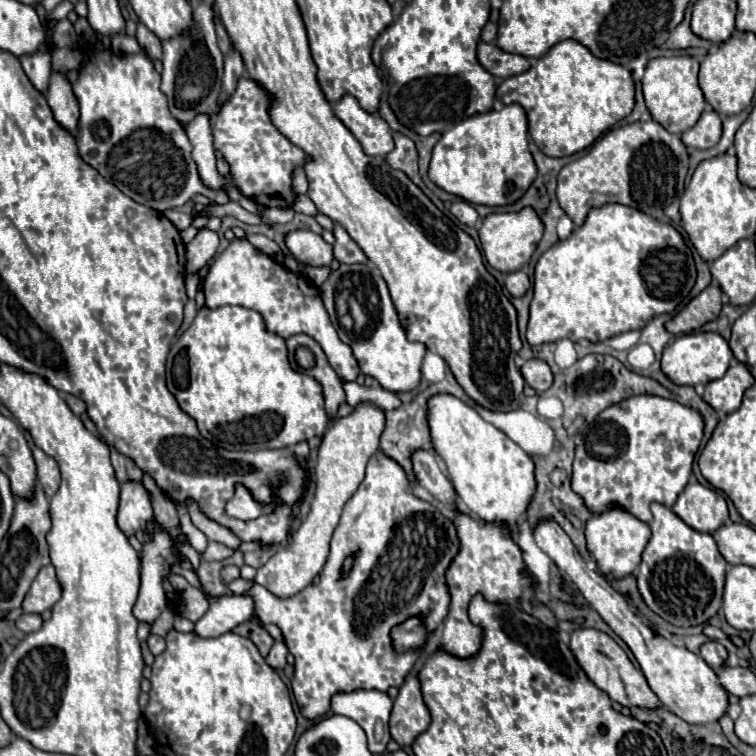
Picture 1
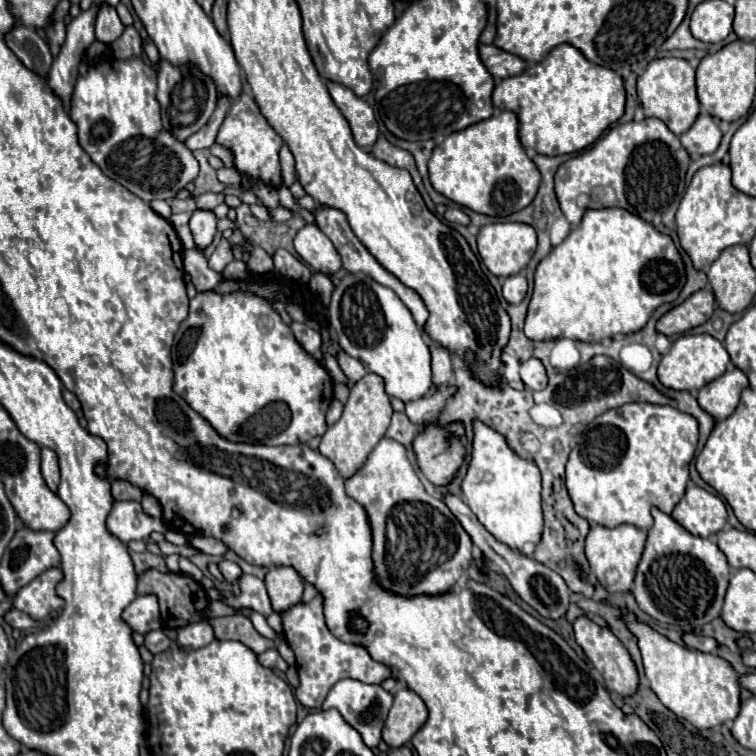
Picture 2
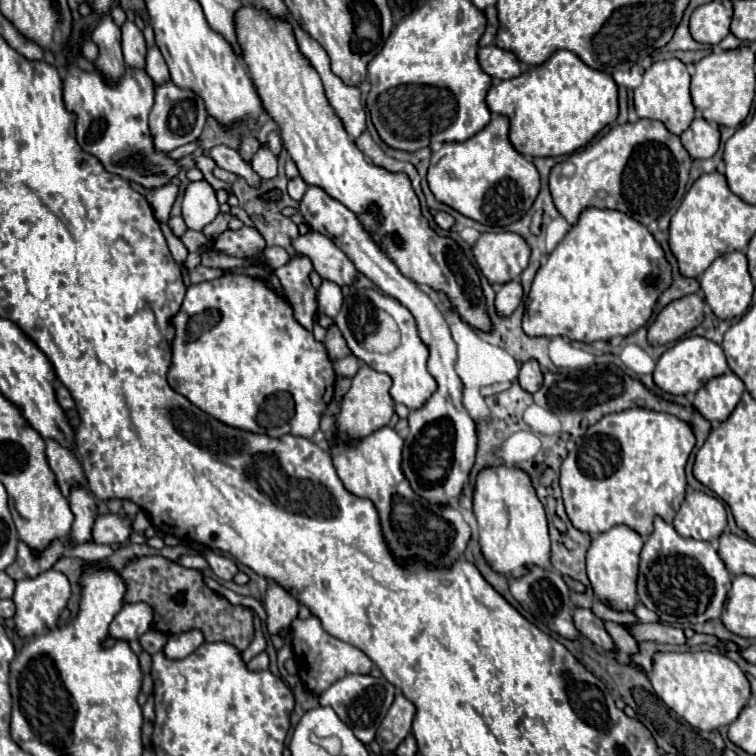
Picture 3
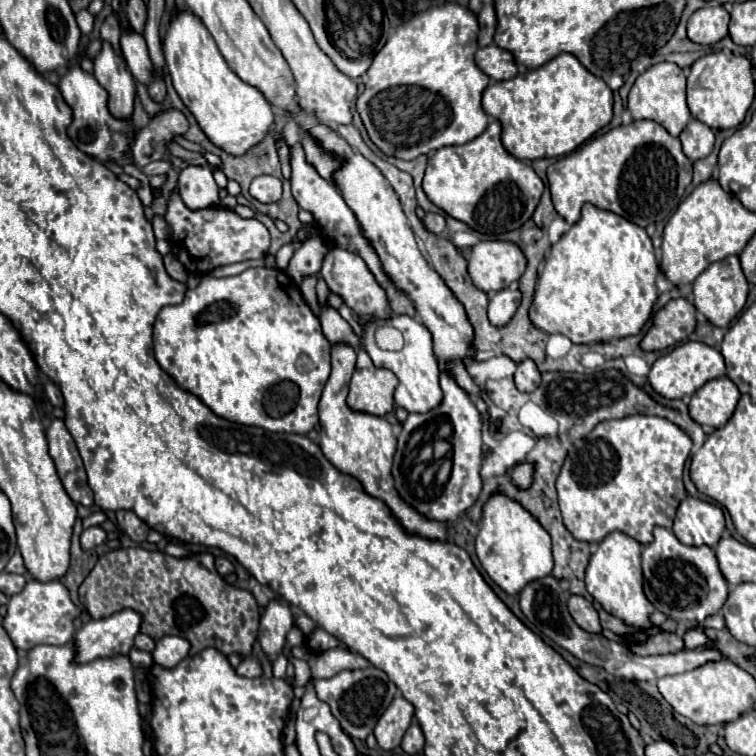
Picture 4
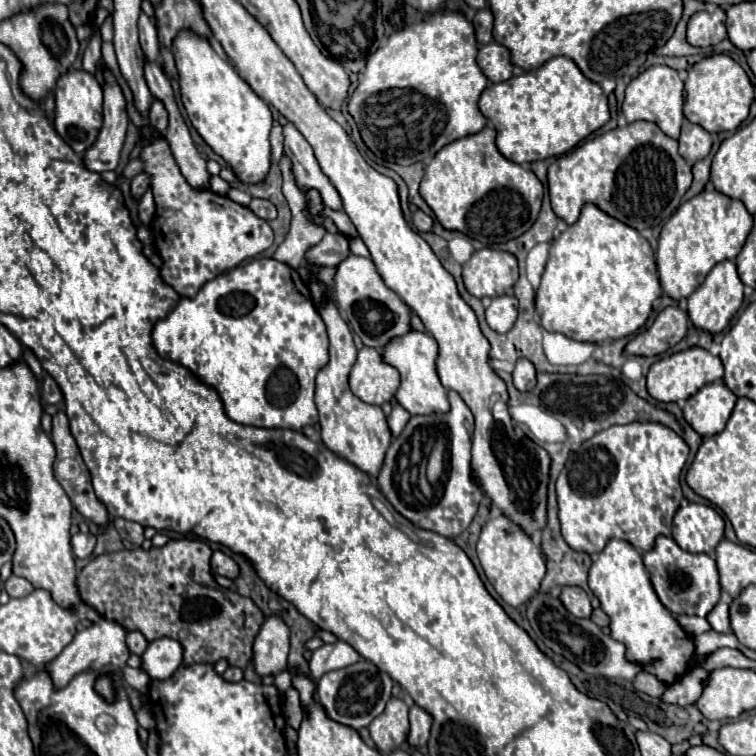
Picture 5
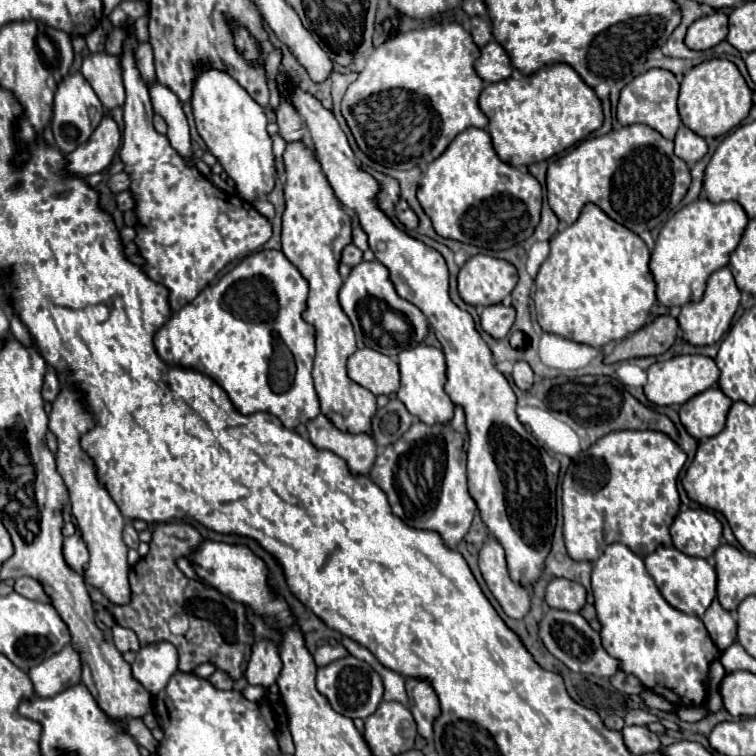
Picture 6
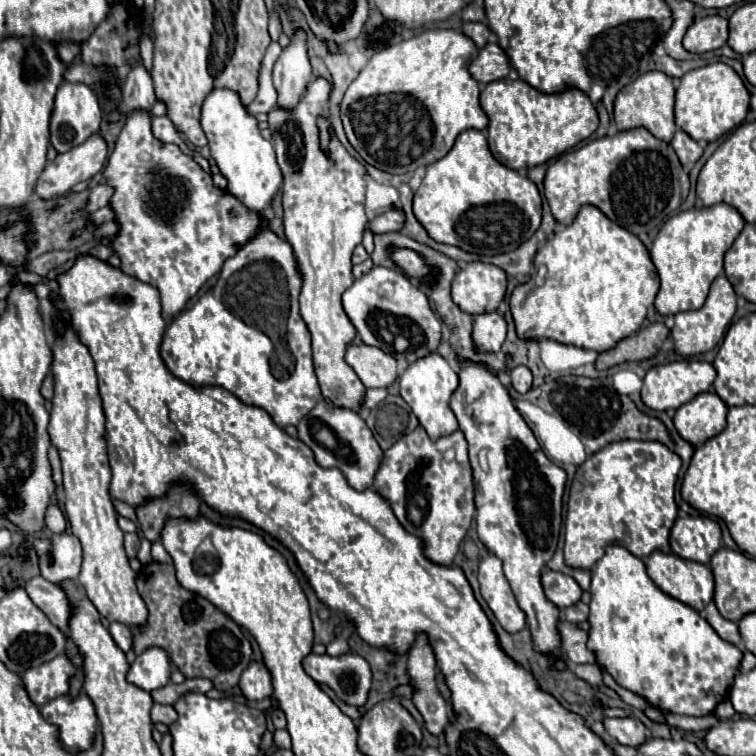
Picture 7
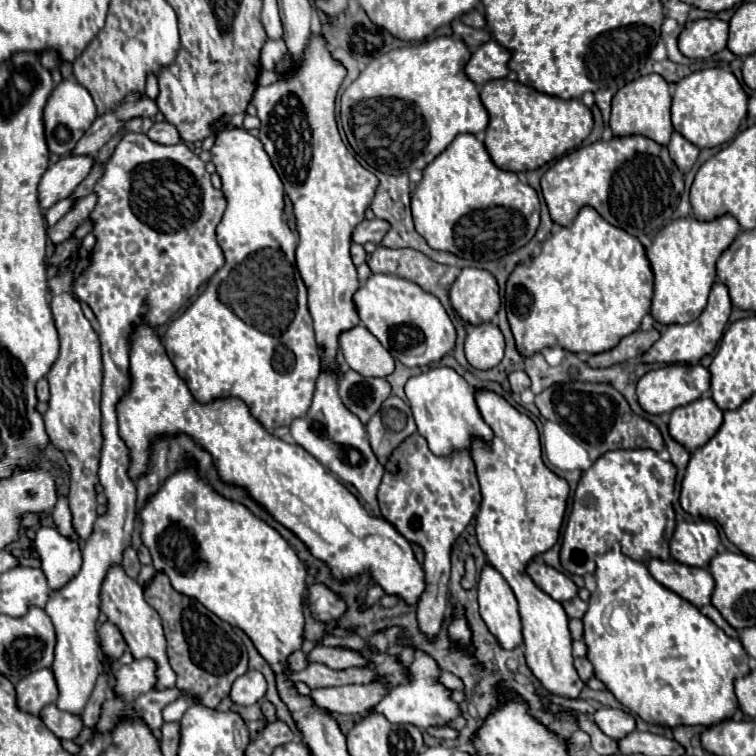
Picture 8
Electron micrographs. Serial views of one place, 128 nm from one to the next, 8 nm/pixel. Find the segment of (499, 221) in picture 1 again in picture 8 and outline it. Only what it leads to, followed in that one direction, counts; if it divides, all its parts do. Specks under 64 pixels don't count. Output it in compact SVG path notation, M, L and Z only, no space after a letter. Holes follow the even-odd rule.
M464 268L450 286L456 314L472 326L490 322L500 308L500 288L488 270Z

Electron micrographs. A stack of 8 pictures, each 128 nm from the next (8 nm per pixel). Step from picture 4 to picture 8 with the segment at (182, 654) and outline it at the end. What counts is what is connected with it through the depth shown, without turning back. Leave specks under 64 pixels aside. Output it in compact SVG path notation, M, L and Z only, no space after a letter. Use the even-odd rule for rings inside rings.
M142 658L128 666L120 666L114 672L114 692L124 700L134 700L134 696L140 696L156 686L156 670L158 666L152 658Z

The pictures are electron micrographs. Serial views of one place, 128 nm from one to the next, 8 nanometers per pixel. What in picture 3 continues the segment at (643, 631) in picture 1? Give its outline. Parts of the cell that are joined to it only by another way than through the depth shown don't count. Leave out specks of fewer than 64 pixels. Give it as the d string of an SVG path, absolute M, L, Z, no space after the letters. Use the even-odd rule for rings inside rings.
M656 652L652 656L652 672L650 682L654 692L688 724L698 730L716 730L718 726L732 724L740 710L746 706L750 698L750 684L740 666L724 654L718 652Z

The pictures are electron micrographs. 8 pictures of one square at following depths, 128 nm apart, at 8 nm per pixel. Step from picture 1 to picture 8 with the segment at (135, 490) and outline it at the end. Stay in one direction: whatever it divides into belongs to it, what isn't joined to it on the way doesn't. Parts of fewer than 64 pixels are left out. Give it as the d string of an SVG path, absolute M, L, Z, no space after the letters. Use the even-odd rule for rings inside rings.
M40 526L34 534L34 550L42 562L42 572L52 590L62 588L72 580L82 566L82 550L72 540L62 536L56 528Z

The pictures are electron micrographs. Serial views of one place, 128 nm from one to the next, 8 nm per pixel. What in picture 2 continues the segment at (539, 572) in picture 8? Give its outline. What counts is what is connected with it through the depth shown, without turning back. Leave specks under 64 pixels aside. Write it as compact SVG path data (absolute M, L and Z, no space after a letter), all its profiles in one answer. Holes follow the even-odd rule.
M580 616L574 622L574 636L576 636L576 644L584 650L588 662L592 666L596 666L598 672L604 674L604 684L606 690L616 692L620 696L632 696L632 692L636 692L636 688L640 686L640 678L638 678L638 670L628 654L628 650L622 646L622 642L608 630L608 628L600 628L594 622L590 622L586 616Z

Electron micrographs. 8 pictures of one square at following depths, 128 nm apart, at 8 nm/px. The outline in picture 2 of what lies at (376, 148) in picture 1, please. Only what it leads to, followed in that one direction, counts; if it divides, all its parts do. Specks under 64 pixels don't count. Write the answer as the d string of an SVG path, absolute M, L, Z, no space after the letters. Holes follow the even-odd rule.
M326 82L326 86L334 104L348 120L356 144L362 148L372 148L380 136L374 110L368 106L366 100L358 98L350 88L344 88L342 84L336 84L336 82Z

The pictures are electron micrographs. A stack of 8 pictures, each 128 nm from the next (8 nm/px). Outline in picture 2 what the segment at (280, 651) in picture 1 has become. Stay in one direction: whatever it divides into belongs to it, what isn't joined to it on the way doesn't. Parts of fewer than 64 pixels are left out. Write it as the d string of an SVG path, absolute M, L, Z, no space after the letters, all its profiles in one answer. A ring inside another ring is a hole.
M270 648L270 650L262 652L262 654L258 656L258 662L260 662L262 666L266 666L266 668L278 669L283 672L286 672L289 668L282 656L278 654L278 650L276 650L276 648Z

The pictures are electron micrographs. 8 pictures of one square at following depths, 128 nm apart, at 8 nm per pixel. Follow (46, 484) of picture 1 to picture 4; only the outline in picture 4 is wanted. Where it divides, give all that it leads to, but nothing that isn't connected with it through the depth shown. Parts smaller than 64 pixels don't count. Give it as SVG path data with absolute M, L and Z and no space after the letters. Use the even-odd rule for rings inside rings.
M52 418L46 430L46 440L48 440L48 452L56 464L58 476L68 496L72 498L72 502L92 506L94 500L92 500L92 490L86 480L84 464L70 432L64 426L64 420Z

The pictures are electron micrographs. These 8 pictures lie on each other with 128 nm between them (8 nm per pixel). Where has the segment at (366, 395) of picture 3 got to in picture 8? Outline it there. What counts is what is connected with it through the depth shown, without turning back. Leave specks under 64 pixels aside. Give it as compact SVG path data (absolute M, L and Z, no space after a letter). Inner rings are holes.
M364 326L344 332L340 336L340 348L348 368L360 372L360 376L386 378L394 372L392 354Z

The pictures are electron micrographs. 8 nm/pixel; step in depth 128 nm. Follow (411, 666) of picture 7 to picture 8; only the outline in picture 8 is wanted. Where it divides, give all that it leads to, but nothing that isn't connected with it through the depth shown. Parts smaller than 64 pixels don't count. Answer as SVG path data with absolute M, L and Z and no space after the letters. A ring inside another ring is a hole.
M416 432L408 436L388 458L382 484L378 488L378 504L382 516L412 544L424 550L426 592L416 610L420 632L432 642L440 630L448 606L450 554L456 538L470 524L480 506L480 486L474 462L468 450L454 450L448 456L434 456L428 442Z

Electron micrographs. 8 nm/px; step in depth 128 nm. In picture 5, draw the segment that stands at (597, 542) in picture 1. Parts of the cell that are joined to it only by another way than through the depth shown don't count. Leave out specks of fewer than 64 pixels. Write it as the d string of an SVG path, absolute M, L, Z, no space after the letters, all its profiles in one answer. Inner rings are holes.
M612 538L606 548L594 556L588 572L588 586L600 600L602 610L610 616L610 636L626 646L630 660L648 664L648 672L670 684L688 670L694 654L694 642L660 604L642 564L642 556L630 542Z

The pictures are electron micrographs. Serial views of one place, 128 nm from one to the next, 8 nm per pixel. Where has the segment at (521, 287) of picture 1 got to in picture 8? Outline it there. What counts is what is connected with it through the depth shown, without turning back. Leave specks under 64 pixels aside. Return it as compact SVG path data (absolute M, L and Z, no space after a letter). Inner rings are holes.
M492 322L472 326L466 336L464 352L468 362L478 370L494 368L504 356L504 336Z

